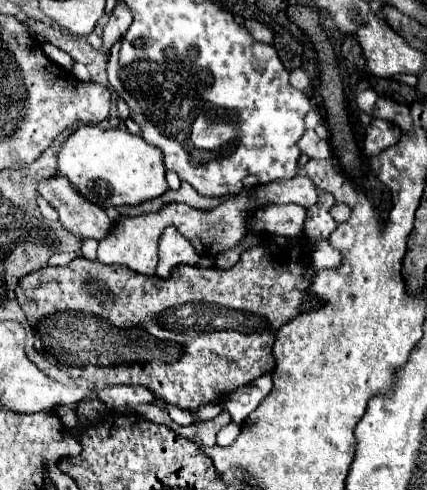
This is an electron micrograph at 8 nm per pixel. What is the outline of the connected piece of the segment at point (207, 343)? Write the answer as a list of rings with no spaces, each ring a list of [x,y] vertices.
[[[268,234],[268,247],[248,249],[246,253],[242,253],[238,265],[234,265],[228,271],[214,269],[214,267],[204,269],[204,267],[196,267],[196,265],[194,267],[176,265],[170,279],[146,277],[146,275],[138,275],[138,273],[130,271],[124,265],[102,265],[98,261],[88,261],[84,257],[78,257],[66,267],[44,267],[44,269],[32,271],[26,277],[22,277],[16,287],[16,299],[26,313],[30,327],[36,331],[36,351],[42,353],[44,357],[48,357],[48,361],[52,361],[58,369],[64,369],[70,377],[74,377],[74,379],[82,377],[88,383],[94,383],[98,387],[104,387],[104,385],[142,385],[142,387],[150,389],[156,397],[166,401],[168,405],[176,405],[184,411],[194,413],[208,403],[214,403],[214,401],[222,403],[230,393],[234,393],[234,389],[240,389],[240,387],[248,385],[250,381],[254,381],[256,377],[270,373],[274,369],[274,357],[272,357],[274,335],[284,323],[288,323],[292,317],[296,317],[300,313],[302,305],[306,303],[306,289],[314,277],[310,273],[310,267],[306,267],[306,259],[300,257],[303,254],[302,247],[303,244],[299,239],[286,240],[286,238],[272,237]]]

